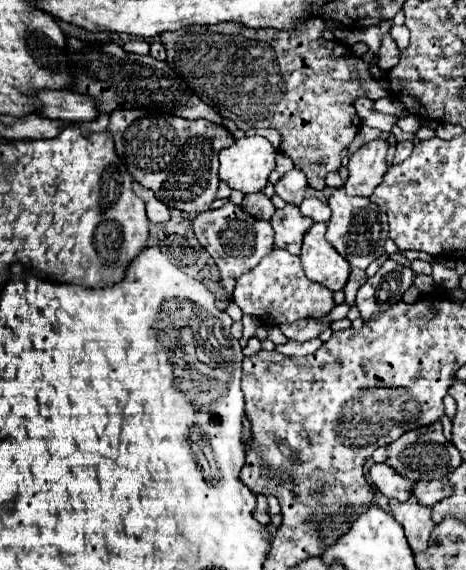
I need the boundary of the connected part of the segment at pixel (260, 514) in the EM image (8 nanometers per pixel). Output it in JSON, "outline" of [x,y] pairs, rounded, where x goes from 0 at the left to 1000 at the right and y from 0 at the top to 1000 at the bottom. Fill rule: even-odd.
{"outline":[[[552,870],[552,895],[547,895],[547,912],[560,919],[560,923],[573,923],[577,919],[577,891],[573,891],[573,877],[569,870]]]}

